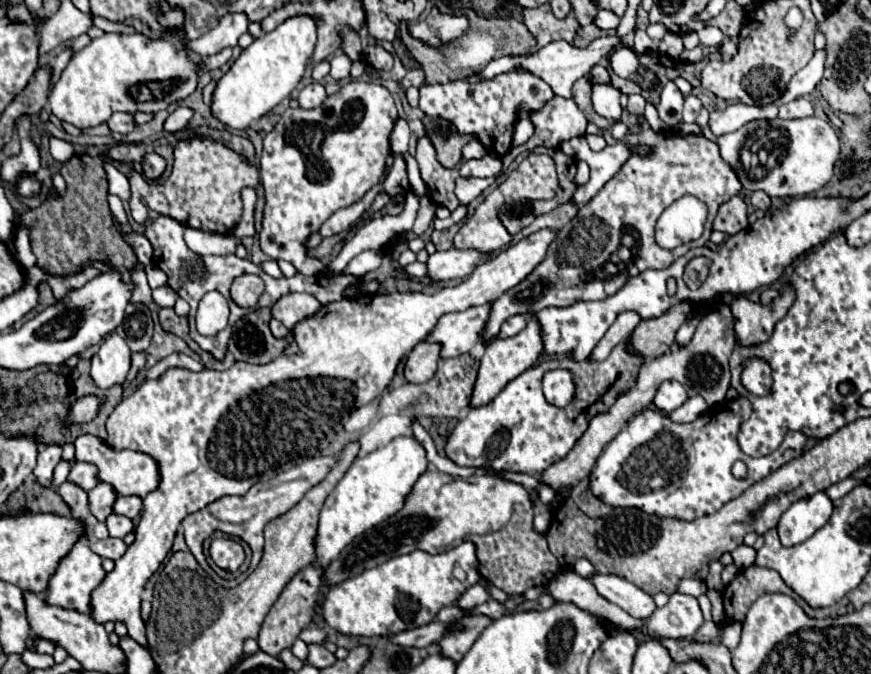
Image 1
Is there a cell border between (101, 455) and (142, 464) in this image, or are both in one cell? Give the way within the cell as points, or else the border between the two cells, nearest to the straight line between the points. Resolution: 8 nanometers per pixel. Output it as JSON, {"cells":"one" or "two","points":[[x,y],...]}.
{"cells":"one","points":[[117,470]]}

